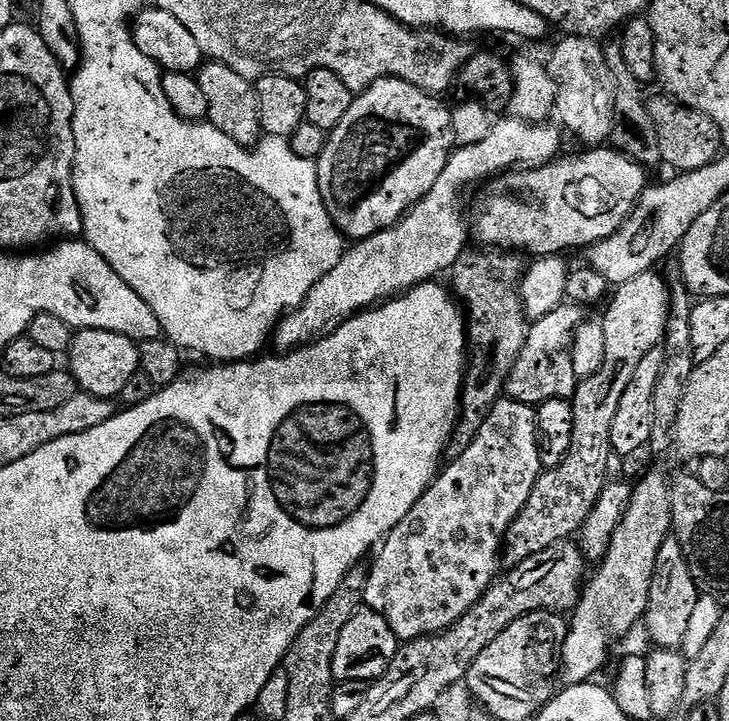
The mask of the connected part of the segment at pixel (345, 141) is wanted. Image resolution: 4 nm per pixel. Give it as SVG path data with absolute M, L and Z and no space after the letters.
M393 76L375 80L353 99L346 118L328 133L326 146L316 161L318 190L334 226L349 241L365 240L396 224L438 182L438 174L446 166L454 141L452 108L434 95Z

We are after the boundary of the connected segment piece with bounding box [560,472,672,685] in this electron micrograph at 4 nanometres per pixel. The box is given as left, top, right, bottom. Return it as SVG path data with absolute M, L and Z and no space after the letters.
M652 472L635 481L628 509L610 538L604 559L599 561L597 568L600 569L593 580L591 577L587 581L570 613L568 633L560 655L565 685L586 684L596 678L612 652L612 639L616 635L626 635L635 624L637 627L643 621L658 550L662 550L662 542L669 540L671 532L670 484L662 473Z

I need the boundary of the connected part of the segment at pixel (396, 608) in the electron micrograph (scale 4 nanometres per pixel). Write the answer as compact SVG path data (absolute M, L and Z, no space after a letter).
M502 398L490 410L490 418L482 422L478 438L466 446L462 458L451 461L437 475L422 498L414 502L410 514L398 522L384 537L375 553L376 561L370 564L364 604L371 611L382 614L401 642L417 640L423 636L436 636L445 632L497 579L496 567L502 564L504 536L514 518L526 506L530 490L538 482L542 469L536 441L536 408L517 400Z

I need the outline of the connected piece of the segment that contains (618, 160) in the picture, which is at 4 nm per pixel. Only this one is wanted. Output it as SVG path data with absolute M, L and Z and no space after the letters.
M596 146L585 156L561 155L549 164L521 166L501 172L483 185L476 205L470 208L470 232L481 245L492 250L515 250L529 252L529 257L560 256L571 248L587 249L589 246L610 238L618 231L628 215L636 209L636 203L645 188L649 187L649 173L628 156L611 146Z

